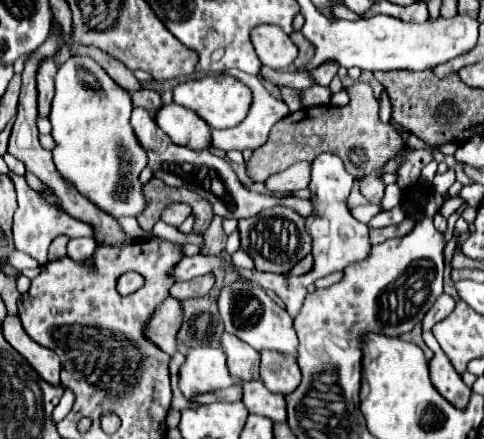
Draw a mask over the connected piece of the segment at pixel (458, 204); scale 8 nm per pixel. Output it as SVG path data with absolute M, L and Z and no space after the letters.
M452 197L442 204L439 212L445 218L448 218L451 214L460 209L464 204L464 201L460 197Z

